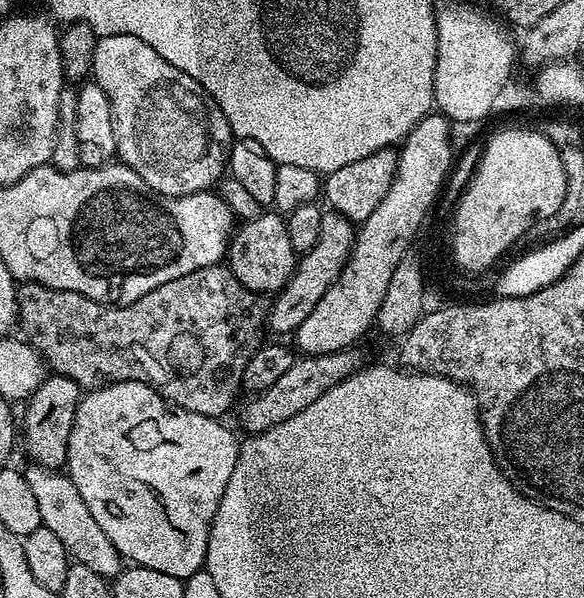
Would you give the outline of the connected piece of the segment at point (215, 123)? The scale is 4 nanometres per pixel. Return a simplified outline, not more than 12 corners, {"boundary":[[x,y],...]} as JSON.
{"boundary":[[127,34],[95,46],[116,159],[208,192],[235,137],[191,74]]}

